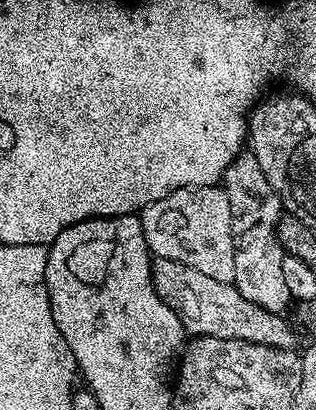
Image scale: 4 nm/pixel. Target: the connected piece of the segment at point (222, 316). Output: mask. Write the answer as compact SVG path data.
M154 258L152 265L155 293L159 293L162 301L167 305L171 305L171 309L175 309L175 313L184 327L193 327L193 336L196 331L209 331L207 337L217 337L219 335L273 335L273 343L277 343L275 349L290 349L294 346L294 324L292 322L289 324L285 315L276 315L259 305L255 305L253 301L247 301L247 297L243 297L243 293L239 293L239 289L234 287L232 283L215 281L215 277L207 277L207 273L199 273L199 269L191 269L191 265L183 265L179 261Z

